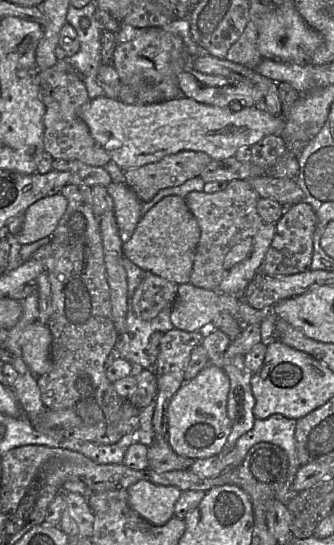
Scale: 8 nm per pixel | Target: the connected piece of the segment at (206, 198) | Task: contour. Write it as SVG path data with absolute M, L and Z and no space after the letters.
M248 180L230 181L226 188L219 192L204 193L192 191L185 197L187 207L200 227L200 239L195 252L195 259L189 281L190 284L198 288L217 291L227 273L223 266L227 253L236 244L247 238L254 238L264 223L257 211L257 203L260 198L261 197L253 189Z

